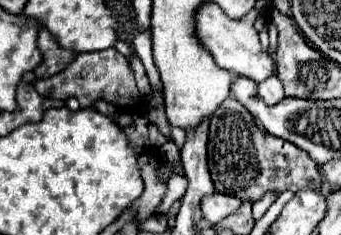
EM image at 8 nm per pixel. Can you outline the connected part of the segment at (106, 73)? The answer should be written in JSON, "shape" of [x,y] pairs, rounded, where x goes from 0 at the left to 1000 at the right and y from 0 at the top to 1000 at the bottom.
{"shape":[[[337,200],[273,217],[273,226],[238,226],[179,311],[144,336],[103,336],[97,370],[114,387],[114,404],[132,404],[132,413],[161,413],[161,421],[226,413],[238,455],[267,455],[279,430],[296,430],[296,421],[343,455],[378,455],[378,464],[419,455],[419,413],[396,362],[396,328],[372,268],[372,243],[355,234]]]}

